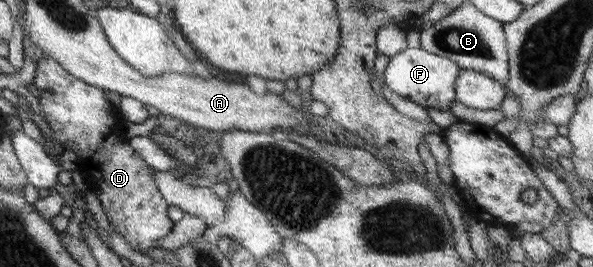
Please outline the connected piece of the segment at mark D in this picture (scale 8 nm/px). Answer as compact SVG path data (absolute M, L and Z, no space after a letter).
M44 57L36 64L33 84L41 91L38 105L60 144L70 143L70 150L77 155L77 169L98 195L112 227L132 249L154 250L156 243L173 230L175 222L168 217L169 204L156 186L156 170L124 140L126 121L121 118L119 107L106 100L102 88L72 76L56 60Z

